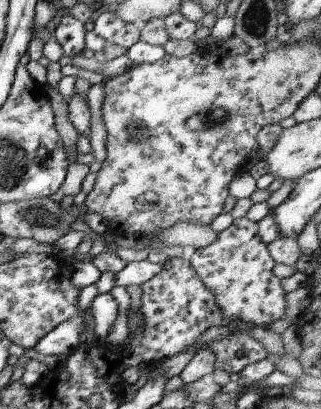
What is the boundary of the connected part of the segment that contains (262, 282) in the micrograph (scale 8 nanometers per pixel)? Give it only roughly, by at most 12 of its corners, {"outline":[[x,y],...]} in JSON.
{"outline":[[234,218],[187,254],[224,320],[286,310],[257,223]]}

